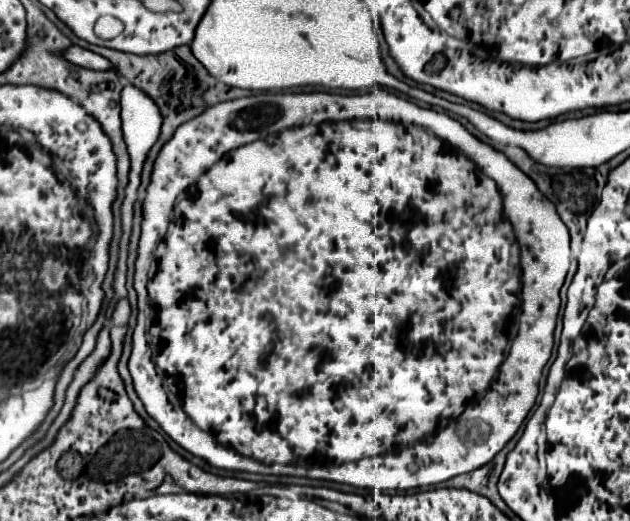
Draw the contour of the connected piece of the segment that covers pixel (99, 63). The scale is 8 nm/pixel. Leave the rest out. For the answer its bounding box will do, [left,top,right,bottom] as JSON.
[61,46,111,70]

